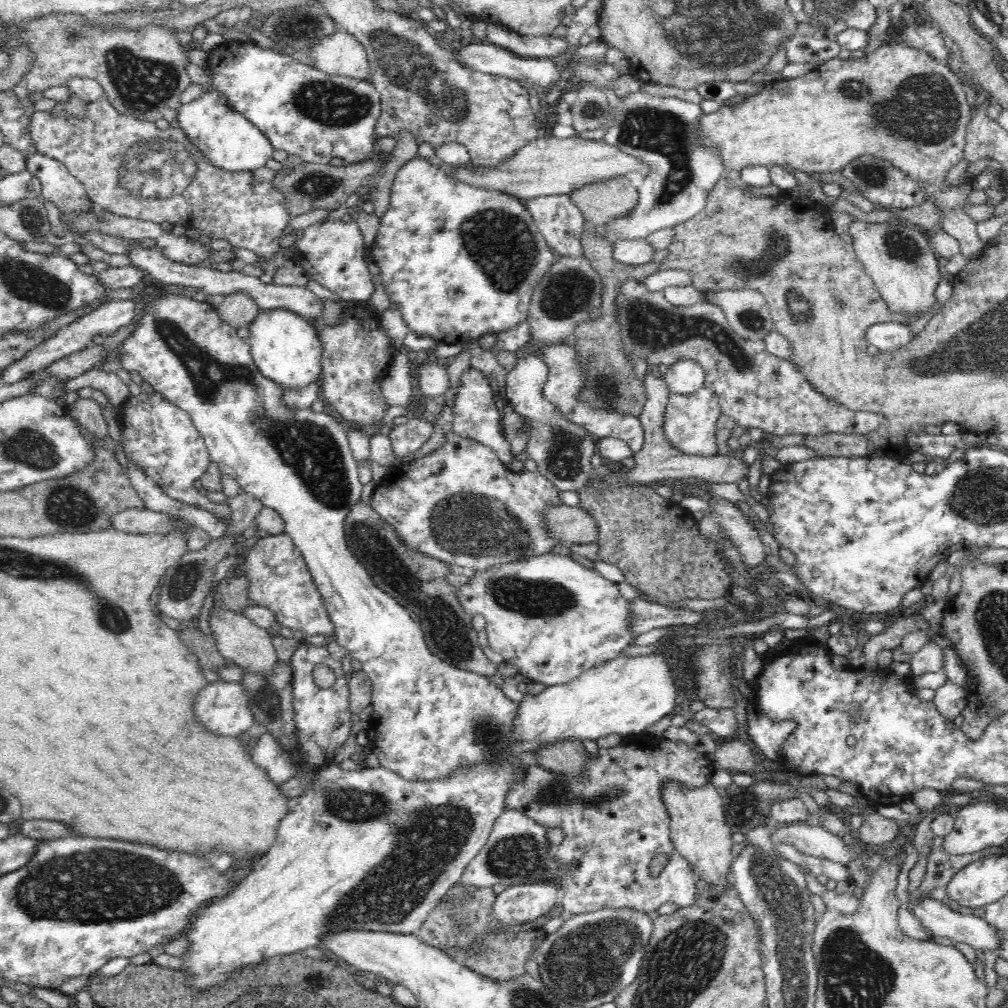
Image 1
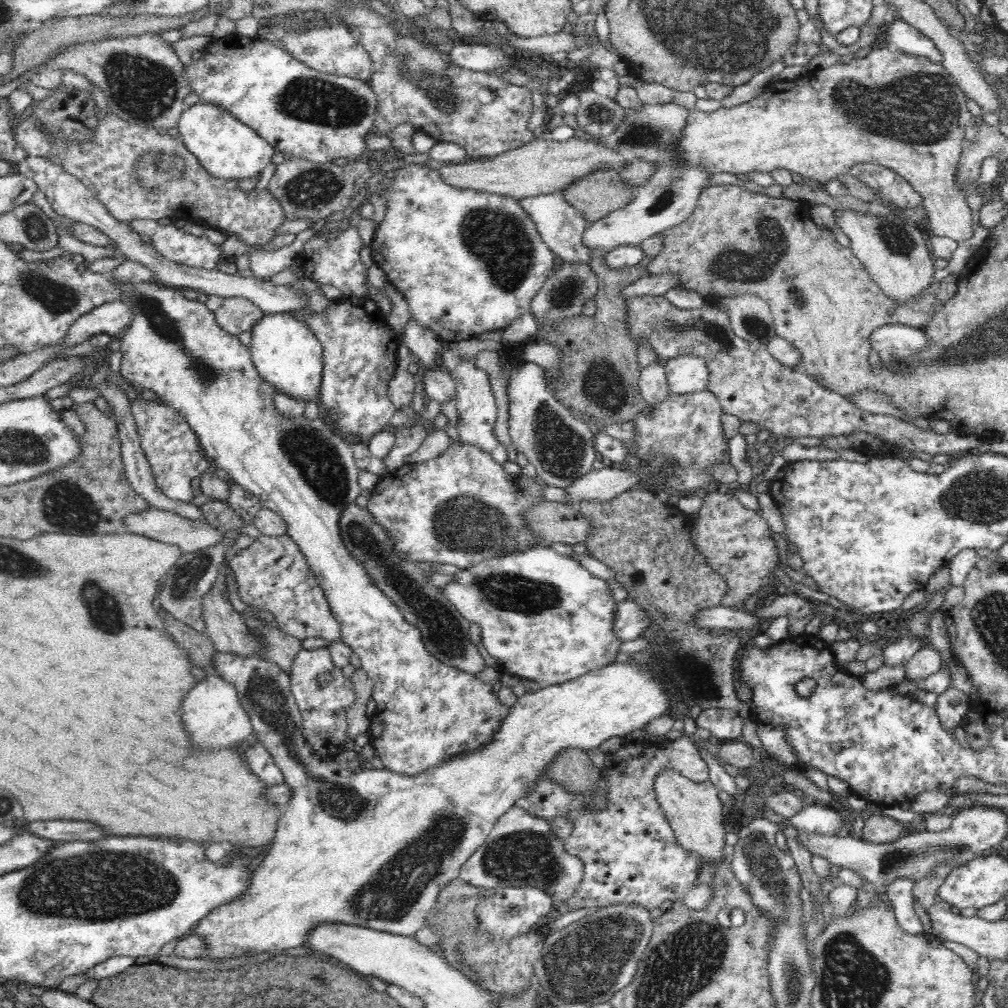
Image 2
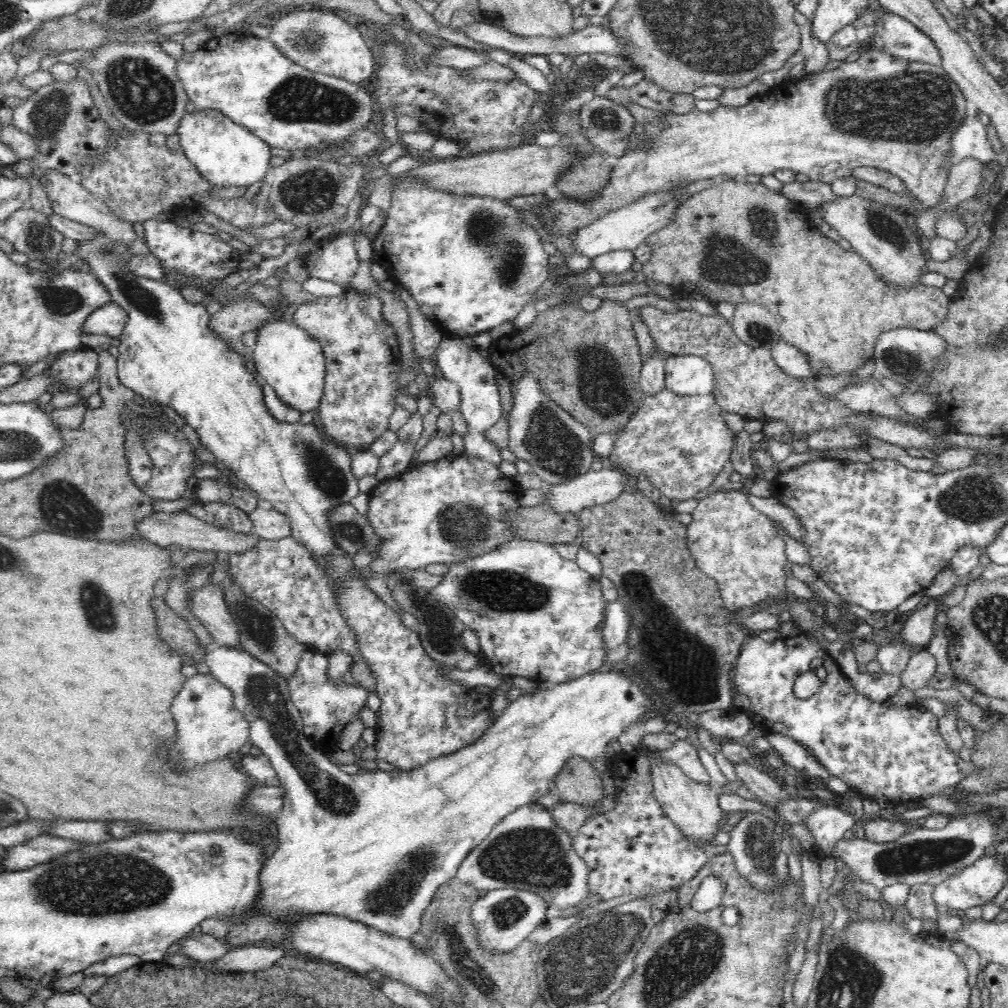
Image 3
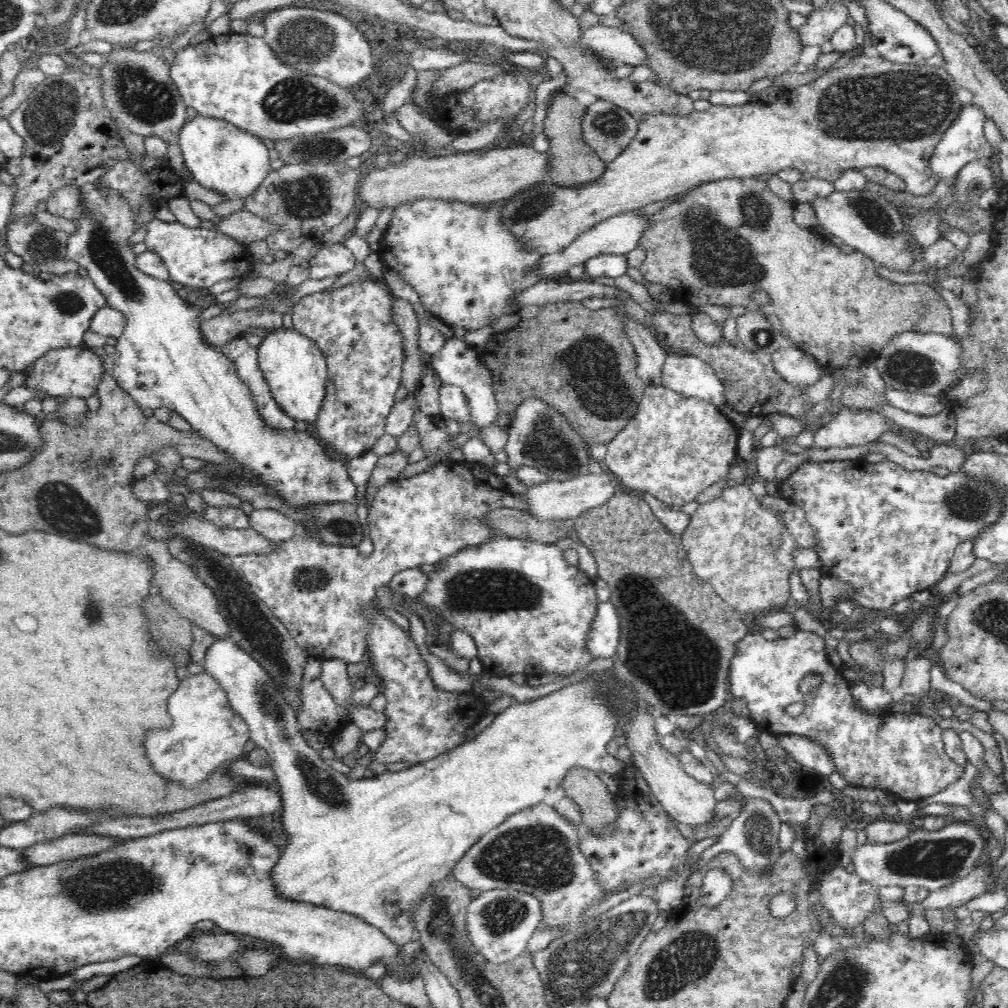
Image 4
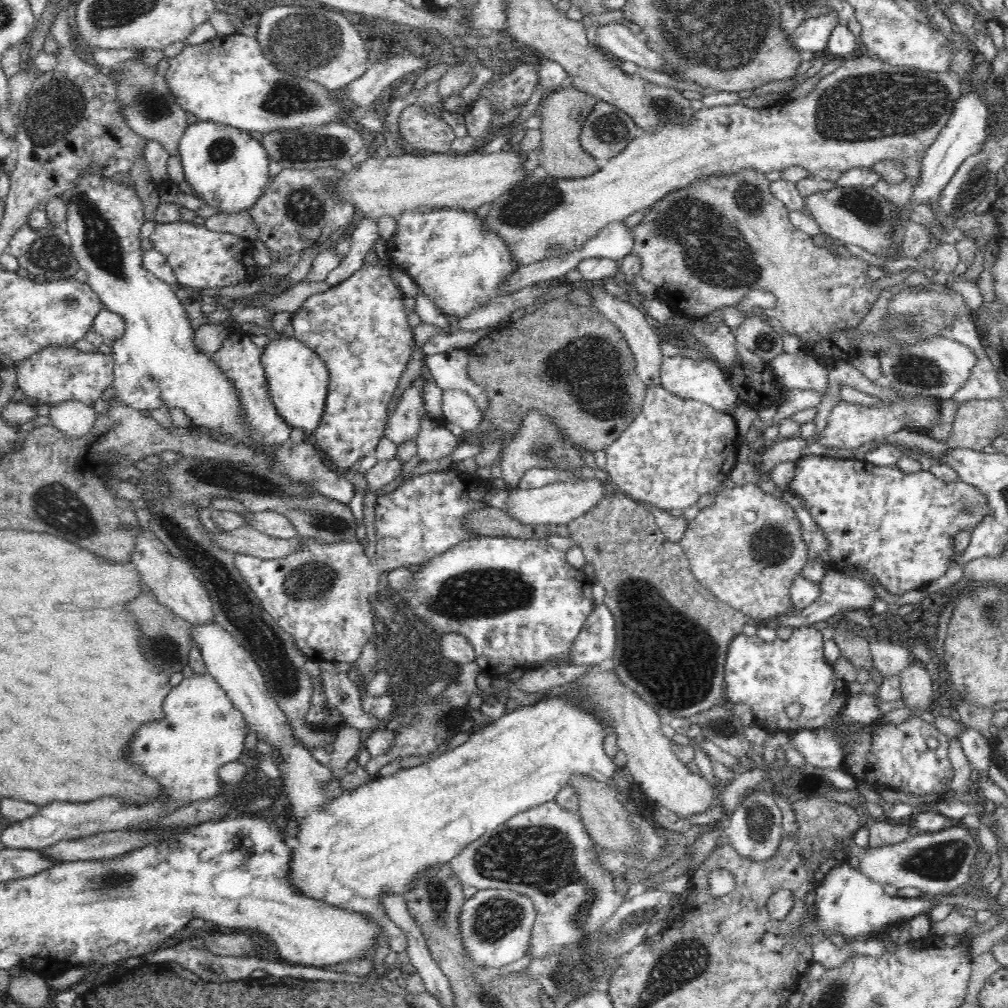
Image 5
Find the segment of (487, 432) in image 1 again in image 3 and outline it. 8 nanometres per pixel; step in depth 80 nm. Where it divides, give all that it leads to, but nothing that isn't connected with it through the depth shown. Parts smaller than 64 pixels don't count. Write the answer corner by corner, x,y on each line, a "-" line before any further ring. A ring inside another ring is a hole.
445,337
435,356
437,375
458,384
462,391
461,413
469,428
463,436
464,453
472,458
480,458
491,464
500,465
502,462
500,450
484,437
484,432
494,426
502,416
498,384
495,382
496,371
477,348
464,344
460,337

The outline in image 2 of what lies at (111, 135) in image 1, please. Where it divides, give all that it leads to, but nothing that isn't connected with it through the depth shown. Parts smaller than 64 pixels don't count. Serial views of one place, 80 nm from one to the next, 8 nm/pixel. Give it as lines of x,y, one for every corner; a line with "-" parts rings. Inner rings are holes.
98,112
100,124
94,133
93,141
78,145
73,143
60,143
57,147
50,145
46,135
42,130
33,124
33,120
26,120
14,128
12,137
22,150
26,151
26,156
44,157
48,154
55,154
57,160
63,164
63,168
72,176
75,176
88,190
109,210
109,213
118,220
131,223
135,220
160,220
169,218
171,220
180,219
194,221
199,224
212,226
220,232
234,232
246,244
264,244
272,240
277,234
274,230
284,224
286,215
282,211
282,205
274,195
270,195
268,190
258,193
243,192
238,190
238,181
228,181
226,179
210,176
198,163
198,159
186,149
182,142
182,137
171,138
155,128
144,126
133,126
112,114

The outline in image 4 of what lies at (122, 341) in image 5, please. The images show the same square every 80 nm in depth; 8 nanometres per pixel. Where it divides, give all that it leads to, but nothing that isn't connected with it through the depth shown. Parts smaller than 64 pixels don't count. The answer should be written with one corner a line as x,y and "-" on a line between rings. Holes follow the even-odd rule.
98,179
94,180
92,186
88,184
87,186
80,187
80,205
82,205
82,216
80,218
74,218
74,225
76,225
76,230
70,237
67,244
67,259
78,262
79,266
85,268
89,274
90,279
94,283
94,286
98,288
98,291
104,295
106,299
107,306
113,310
120,311
121,314
126,318
126,325
123,330
123,334
117,339
117,343
114,346
116,352
114,357
114,366
113,366
113,376
117,386
123,391
126,396
126,400
129,402
136,403
136,406
140,407
142,410
144,408
160,408
165,406
170,408
172,411
177,411
182,418
186,419
186,422
191,424
191,428
195,430
198,434
201,434
204,438
210,440
210,442
216,444
220,449
224,450
232,460
244,465
248,470
251,470
258,476
261,476
261,479
267,484
271,484
271,487
274,490
277,490
280,498
283,498
286,502
289,502
292,506
306,506
309,504
318,504
318,502
346,502
350,503
354,500
356,496
356,485
354,481
350,478
348,471
346,470
346,465
343,460
336,460
332,458
330,454
327,454
326,447
320,443
318,437
315,436
312,429
307,429
305,431
295,431
294,429
289,431
276,431
270,429
268,425
264,425
262,417
258,415
258,407
252,399
253,395
248,389
246,384
243,384
240,381
240,378
237,376
237,371
234,369
232,362
222,355
220,349
213,348
208,344
205,344
205,341
202,339
200,328
201,328
201,310
191,307
186,301
184,301
177,293
177,286
171,281
164,282
158,280
157,278
148,276
145,272
142,272
135,264
138,254
133,251
133,245
131,244
130,237
136,232
136,212
133,210
133,206
129,203
129,200
117,190
113,188
105,188
105,186
99,186
97,184

